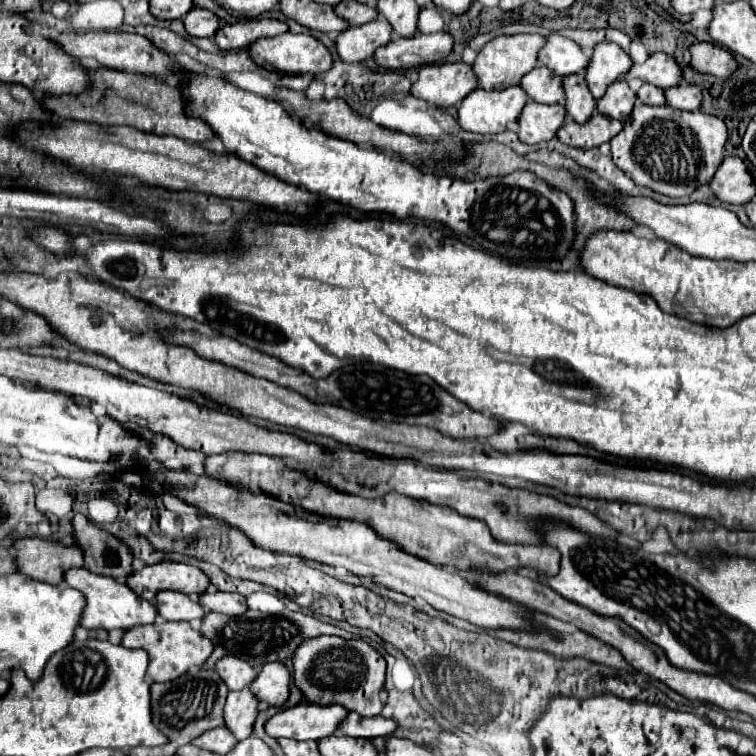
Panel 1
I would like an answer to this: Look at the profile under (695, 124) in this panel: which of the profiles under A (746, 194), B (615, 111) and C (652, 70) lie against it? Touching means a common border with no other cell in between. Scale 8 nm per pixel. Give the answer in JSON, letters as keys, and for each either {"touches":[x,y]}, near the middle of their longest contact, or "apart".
{"A":{"touches":[715,168]},"B":{"touches":[631,112]},"C":"apart"}

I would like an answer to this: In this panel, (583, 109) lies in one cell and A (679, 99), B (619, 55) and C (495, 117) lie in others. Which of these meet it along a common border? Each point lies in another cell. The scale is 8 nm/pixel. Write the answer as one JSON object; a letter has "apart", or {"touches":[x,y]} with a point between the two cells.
{"A":"apart","B":{"touches":[587,86]},"C":"apart"}

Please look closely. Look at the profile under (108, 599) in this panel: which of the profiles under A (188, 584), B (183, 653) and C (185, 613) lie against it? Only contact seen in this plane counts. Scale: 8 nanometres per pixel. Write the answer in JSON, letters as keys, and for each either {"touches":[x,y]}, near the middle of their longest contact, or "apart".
{"A":{"touches":[136,593]},"B":{"touches":[141,624]},"C":{"touches":[156,610]}}

